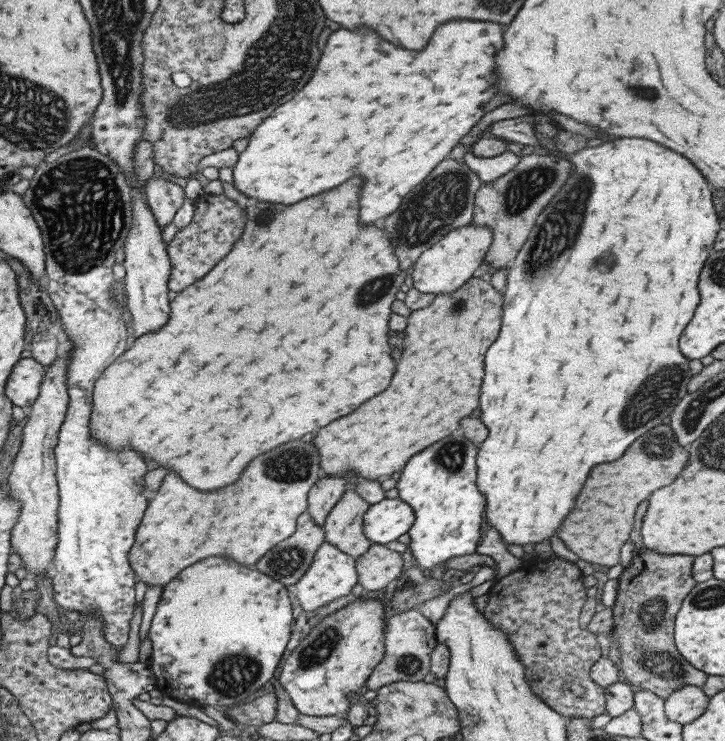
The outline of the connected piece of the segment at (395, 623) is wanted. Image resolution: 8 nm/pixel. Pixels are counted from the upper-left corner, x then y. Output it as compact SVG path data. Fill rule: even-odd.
M415 608L410 612L394 614L384 627L385 655L368 678L366 690L378 690L393 682L420 682L431 672L431 654L437 645L436 628Z

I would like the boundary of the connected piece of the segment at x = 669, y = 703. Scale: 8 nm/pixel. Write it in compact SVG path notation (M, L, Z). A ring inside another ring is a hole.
M683 686L665 698L666 716L681 725L694 722L700 714L704 714L709 703L707 694L698 686Z

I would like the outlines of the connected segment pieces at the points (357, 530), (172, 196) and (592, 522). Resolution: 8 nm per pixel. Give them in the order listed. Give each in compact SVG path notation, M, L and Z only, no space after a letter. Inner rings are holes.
M348 488L326 517L325 523L323 524L325 541L336 545L338 550L349 554L352 558L357 559L361 554L364 554L372 544L365 537L363 531L364 514L366 514L370 505L355 490Z
M153 177L146 180L144 189L147 207L152 211L158 226L164 228L173 222L174 215L186 199L182 186Z
M661 424L654 430L648 430L646 452L644 438L640 438L626 450L620 462L600 464L592 468L588 480L584 482L584 488L578 494L574 512L564 518L558 530L558 536L568 546L568 550L591 564L612 567L619 563L622 546L632 532L634 510L638 508L638 504L654 490L672 484L688 462L688 452L676 440L670 425Z

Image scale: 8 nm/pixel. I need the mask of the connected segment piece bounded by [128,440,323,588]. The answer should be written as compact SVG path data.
M292 440L266 454L260 454L246 466L240 480L216 492L202 492L188 486L176 472L164 476L160 490L146 508L146 514L135 532L135 541L129 550L128 560L137 580L149 586L158 584L163 588L186 566L208 558L228 556L240 564L256 564L270 548L291 537L296 530L298 517L308 510L307 496L312 485L322 476L320 454L314 444Z

